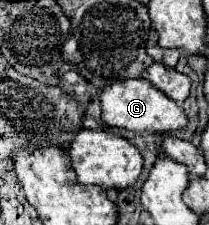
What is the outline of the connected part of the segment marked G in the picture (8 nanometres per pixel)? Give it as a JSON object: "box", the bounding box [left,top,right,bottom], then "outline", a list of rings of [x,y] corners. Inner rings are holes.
{"box":[100,78,188,134],"outline":[[[134,78],[134,80],[124,80],[124,82],[114,82],[100,92],[102,100],[102,124],[110,128],[126,128],[136,134],[174,134],[182,128],[186,128],[188,118],[184,110],[166,94],[158,92],[150,82],[144,78]]]}

